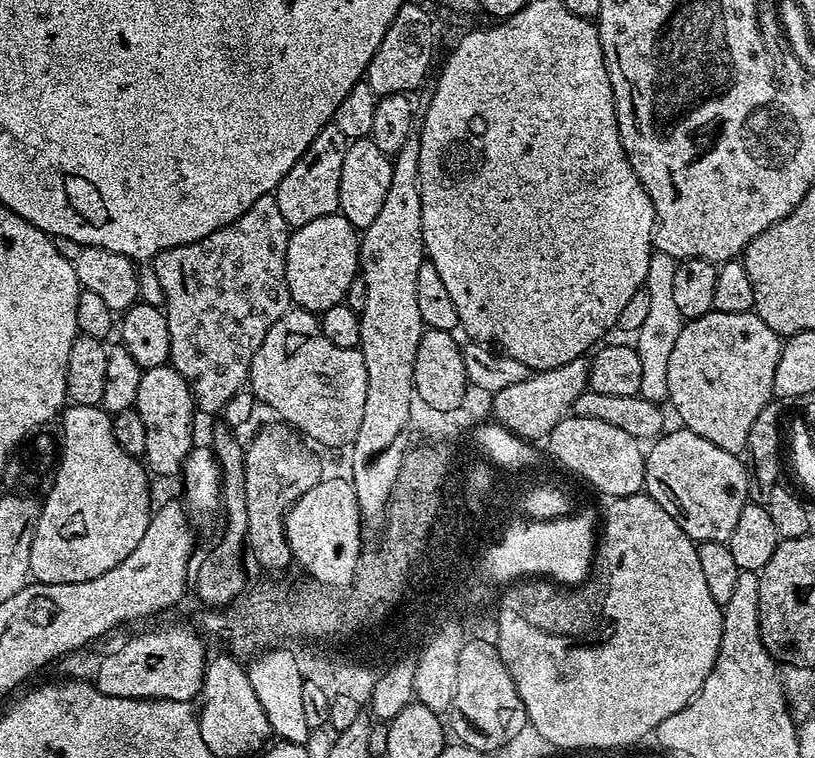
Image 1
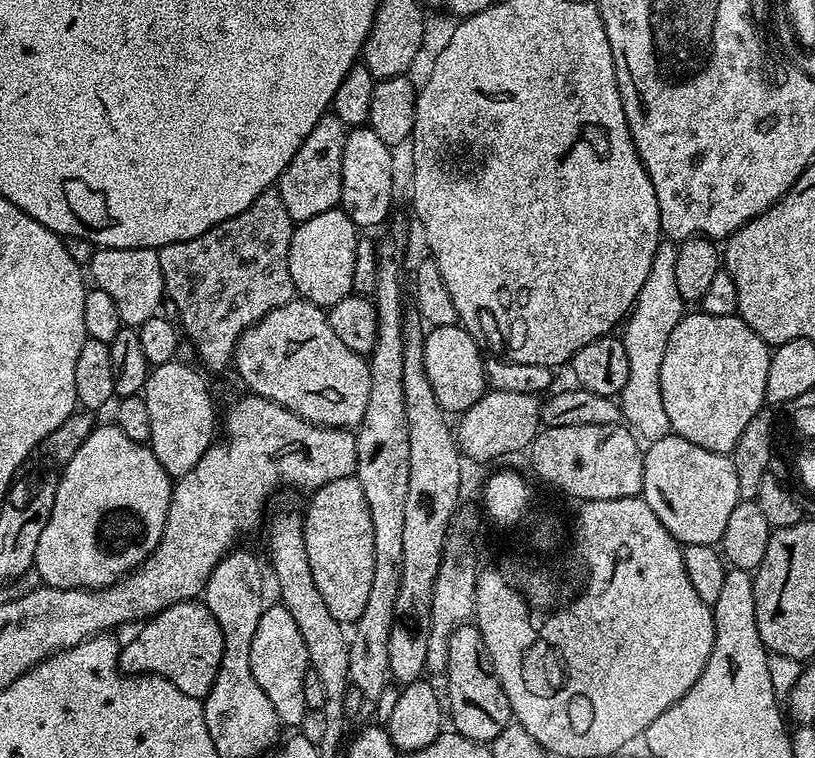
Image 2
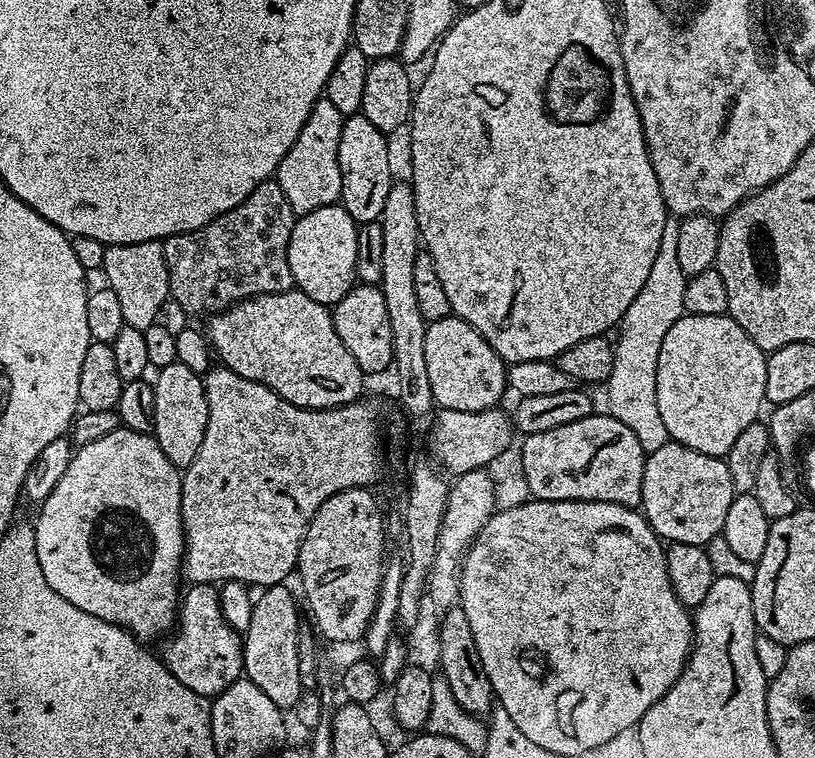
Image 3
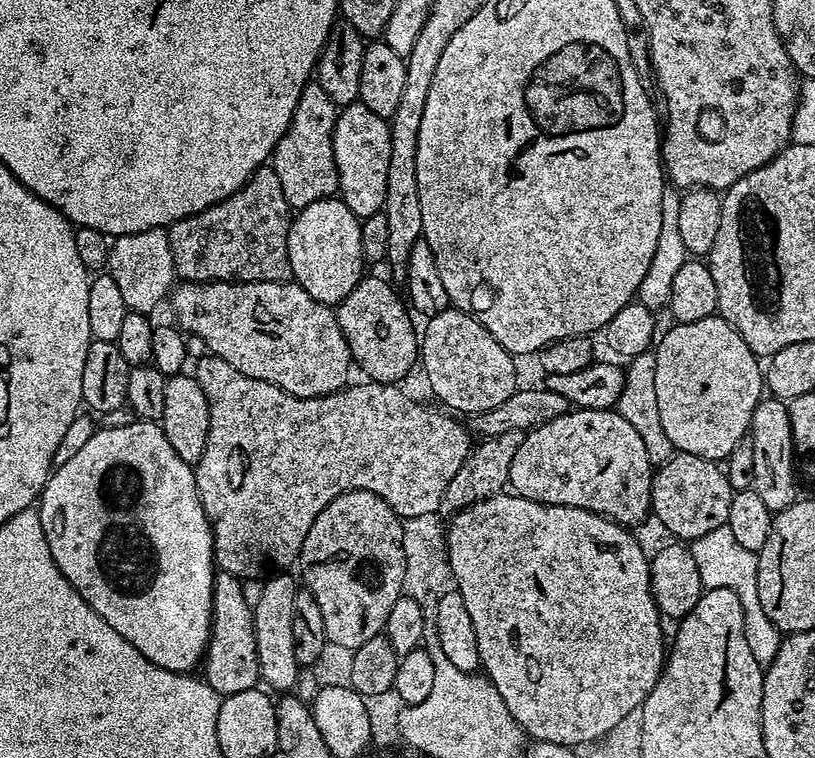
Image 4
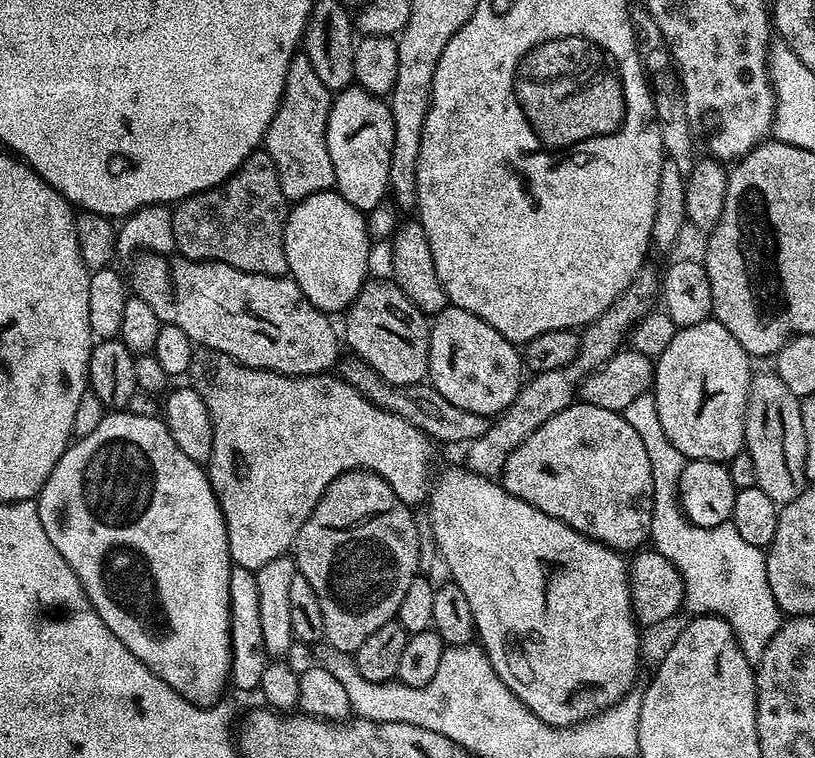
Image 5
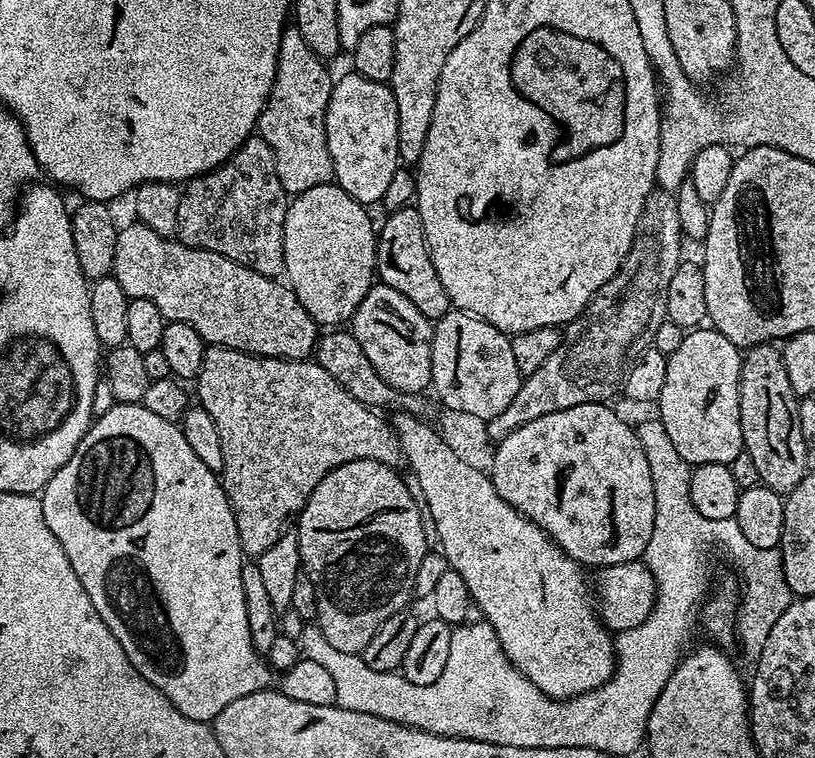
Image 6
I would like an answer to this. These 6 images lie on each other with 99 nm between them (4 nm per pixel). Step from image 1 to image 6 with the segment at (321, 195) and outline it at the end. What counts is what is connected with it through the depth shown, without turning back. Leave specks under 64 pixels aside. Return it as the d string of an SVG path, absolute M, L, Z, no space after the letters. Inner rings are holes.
M295 26L285 27L282 42L278 46L278 62L274 86L270 90L268 100L260 115L258 135L274 150L274 158L278 166L278 178L284 191L289 194L299 194L314 186L322 186L333 179L332 159L326 142L326 110L332 93L333 77L328 77L325 61L310 46L306 46L306 38Z

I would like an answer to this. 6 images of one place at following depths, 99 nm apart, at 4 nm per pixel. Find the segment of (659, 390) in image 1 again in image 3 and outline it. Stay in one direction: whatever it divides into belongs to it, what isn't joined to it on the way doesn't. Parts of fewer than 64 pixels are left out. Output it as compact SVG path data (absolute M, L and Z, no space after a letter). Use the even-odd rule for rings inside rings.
M669 218L662 234L662 246L658 246L654 266L650 266L650 275L642 285L642 290L638 290L638 298L630 302L630 310L626 310L618 325L620 337L614 340L614 366L606 381L607 415L618 418L622 426L630 426L630 431L634 433L634 438L638 438L646 454L670 442L662 414L658 414L658 350L662 350L662 342L670 326L674 326L674 322L685 315L684 295L688 277L682 266L678 266L679 229L679 223Z

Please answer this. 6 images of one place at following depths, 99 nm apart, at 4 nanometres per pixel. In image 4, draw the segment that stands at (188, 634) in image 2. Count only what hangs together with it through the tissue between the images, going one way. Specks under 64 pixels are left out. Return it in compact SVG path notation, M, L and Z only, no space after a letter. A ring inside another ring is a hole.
M217 571L212 582L212 636L208 640L208 650L202 661L202 679L222 698L255 689L261 683L258 666L258 642L254 634L252 621L253 605L244 597L241 577L232 576L229 572Z

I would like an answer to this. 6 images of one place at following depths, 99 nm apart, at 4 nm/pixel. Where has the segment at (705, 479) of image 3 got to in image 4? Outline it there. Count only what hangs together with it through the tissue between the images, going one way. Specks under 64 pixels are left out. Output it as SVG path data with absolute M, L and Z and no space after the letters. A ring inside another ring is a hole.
M676 452L667 464L655 469L651 515L660 519L661 526L672 535L669 537L680 542L691 542L728 523L732 494L728 477L717 461Z

